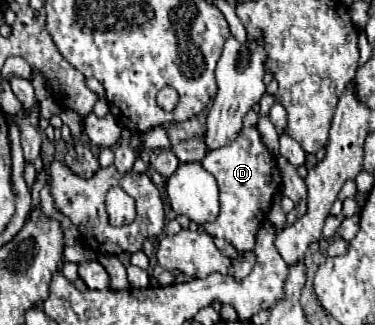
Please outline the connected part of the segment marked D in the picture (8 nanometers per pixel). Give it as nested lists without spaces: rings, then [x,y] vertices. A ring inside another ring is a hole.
[[[254,126],[242,128],[230,144],[208,150],[202,166],[216,178],[220,188],[220,214],[215,221],[203,224],[204,230],[212,237],[226,238],[240,254],[252,250],[256,232],[266,218],[276,190],[280,188],[280,170],[274,156],[262,142],[260,132]]]

